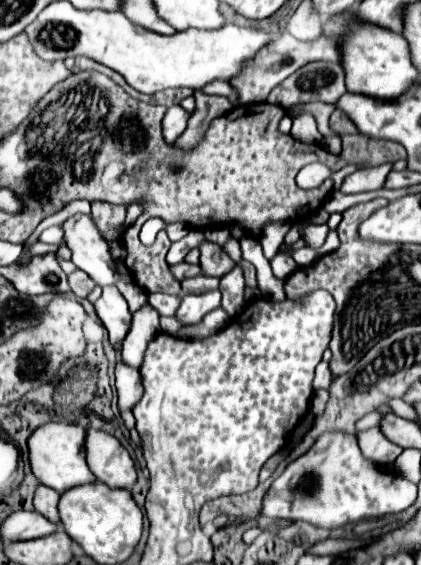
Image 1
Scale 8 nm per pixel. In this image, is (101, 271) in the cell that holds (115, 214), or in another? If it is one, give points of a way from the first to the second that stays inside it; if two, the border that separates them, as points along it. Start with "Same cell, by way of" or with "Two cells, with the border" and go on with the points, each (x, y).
Two cells, with the border (91, 215), (92, 220), (96, 223), (96, 226), (98, 227), (98, 230), (102, 233), (102, 236), (109, 243)

